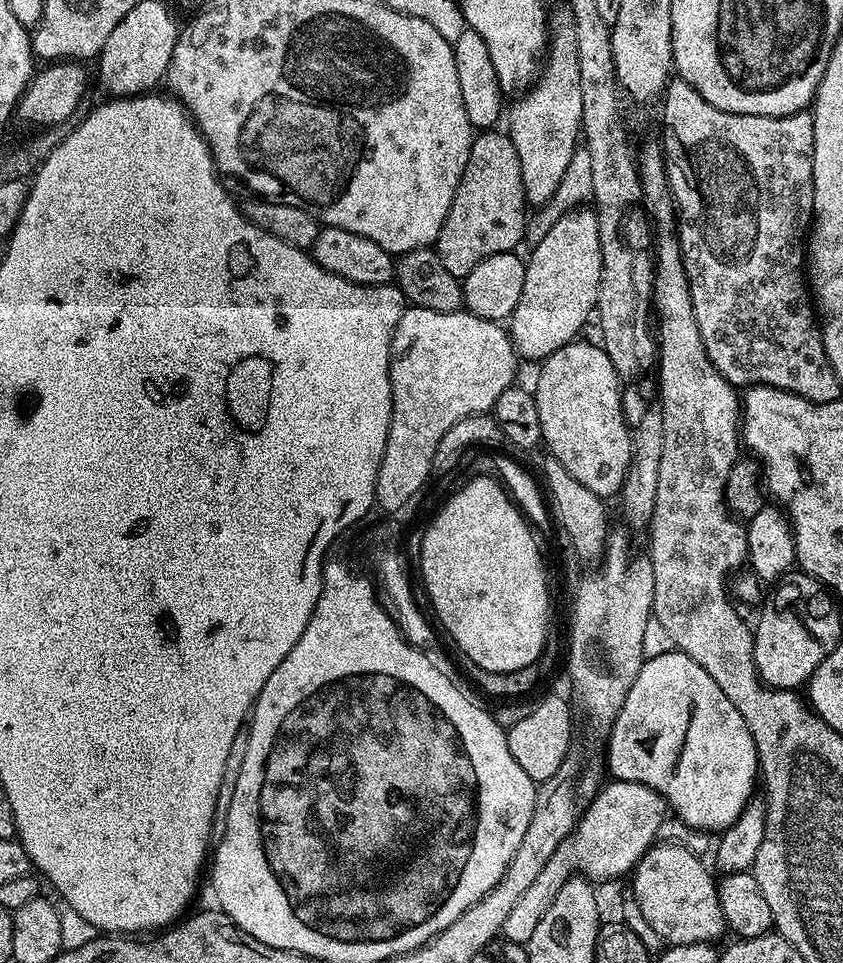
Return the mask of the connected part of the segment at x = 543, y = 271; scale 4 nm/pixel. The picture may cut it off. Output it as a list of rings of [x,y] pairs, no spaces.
[[[581,206],[566,213],[550,230],[546,230],[546,238],[531,245],[532,253],[526,256],[524,269],[526,282],[522,282],[522,294],[518,297],[518,306],[514,306],[506,331],[512,338],[517,357],[521,361],[536,360],[543,362],[550,354],[554,354],[562,346],[573,343],[576,336],[584,328],[584,323],[593,319],[596,303],[599,300],[598,286],[605,279],[604,266],[606,260],[599,246],[598,218],[591,207]]]

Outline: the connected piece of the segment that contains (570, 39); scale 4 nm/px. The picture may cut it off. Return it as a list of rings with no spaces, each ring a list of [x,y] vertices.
[[[567,6],[553,11],[550,16],[550,39],[546,49],[546,59],[542,64],[542,71],[536,78],[535,84],[523,93],[512,104],[512,109],[507,109],[506,135],[514,142],[514,150],[518,150],[518,162],[522,166],[522,178],[524,179],[524,198],[529,205],[542,206],[558,190],[558,184],[562,182],[562,174],[566,171],[566,165],[582,140],[582,82],[578,74],[578,46],[574,42],[574,22]]]

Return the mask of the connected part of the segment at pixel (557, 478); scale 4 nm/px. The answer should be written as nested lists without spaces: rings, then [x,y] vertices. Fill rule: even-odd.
[[[548,458],[544,464],[543,487],[546,489],[546,500],[550,505],[551,515],[565,537],[571,540],[581,562],[599,561],[604,554],[604,546],[608,539],[610,525],[608,525],[608,508],[605,501],[594,490],[586,490],[562,462]]]

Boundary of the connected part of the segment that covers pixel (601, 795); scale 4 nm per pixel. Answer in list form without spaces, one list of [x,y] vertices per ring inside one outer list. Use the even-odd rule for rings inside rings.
[[[613,779],[611,783],[605,788],[603,785],[589,799],[593,799],[589,804],[587,801],[572,835],[560,843],[554,854],[550,854],[550,862],[542,866],[534,883],[523,892],[518,902],[514,902],[514,910],[510,910],[510,918],[506,918],[502,931],[505,941],[527,945],[530,934],[534,934],[534,926],[538,926],[542,914],[550,910],[554,894],[562,890],[571,876],[579,874],[593,882],[616,880],[624,875],[627,877],[657,841],[660,827],[666,819],[664,797],[650,786],[638,782]]]

